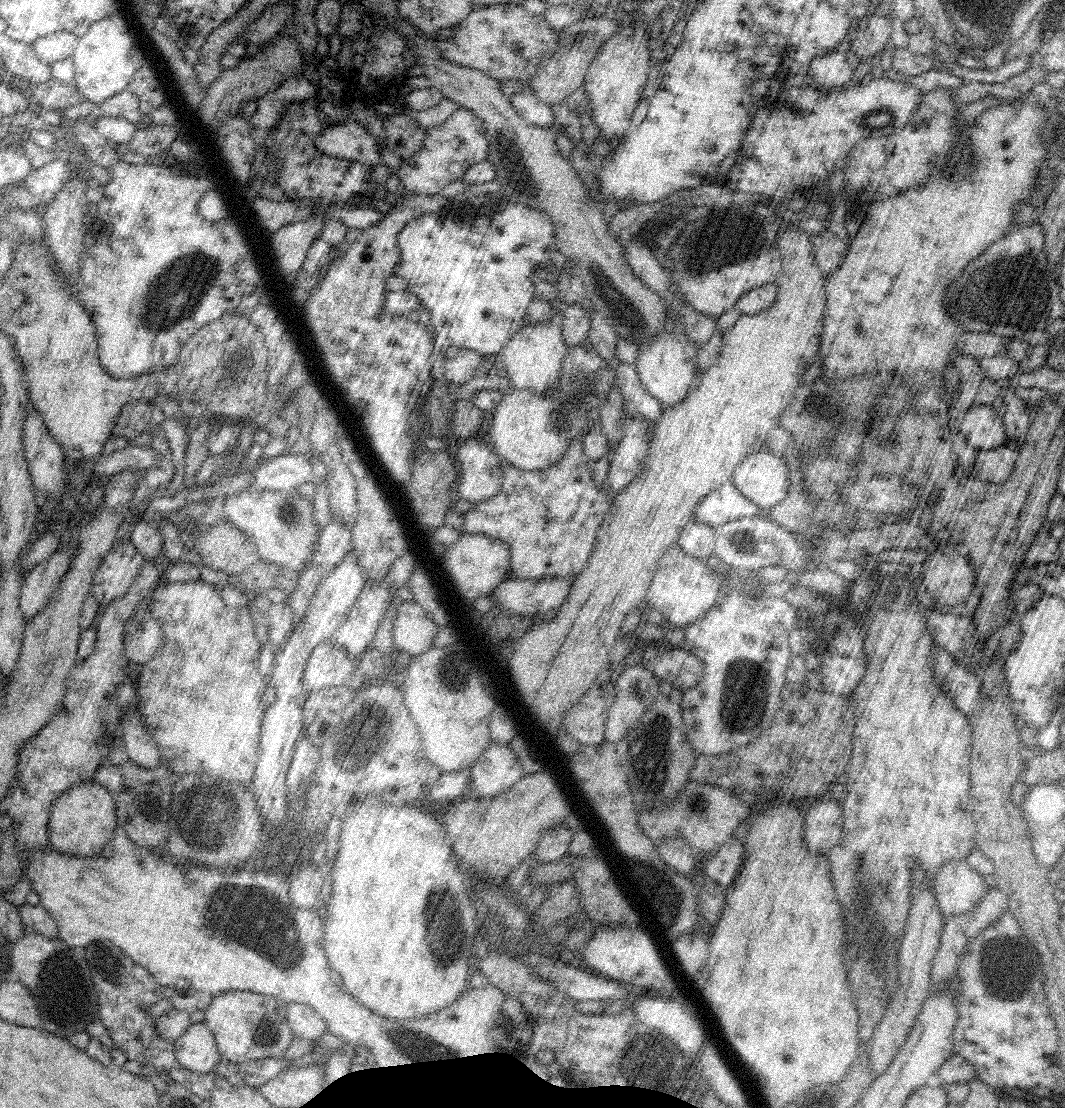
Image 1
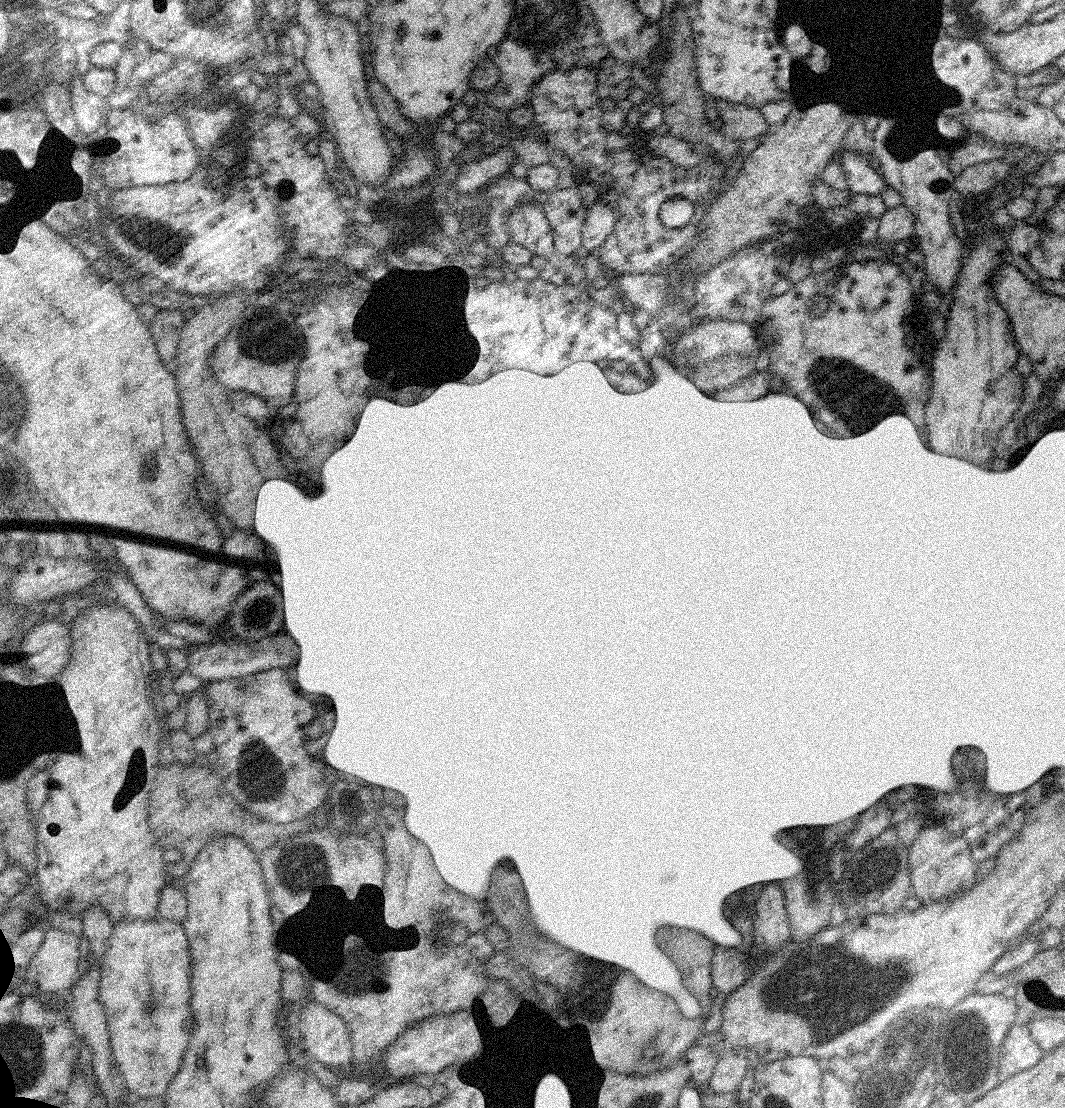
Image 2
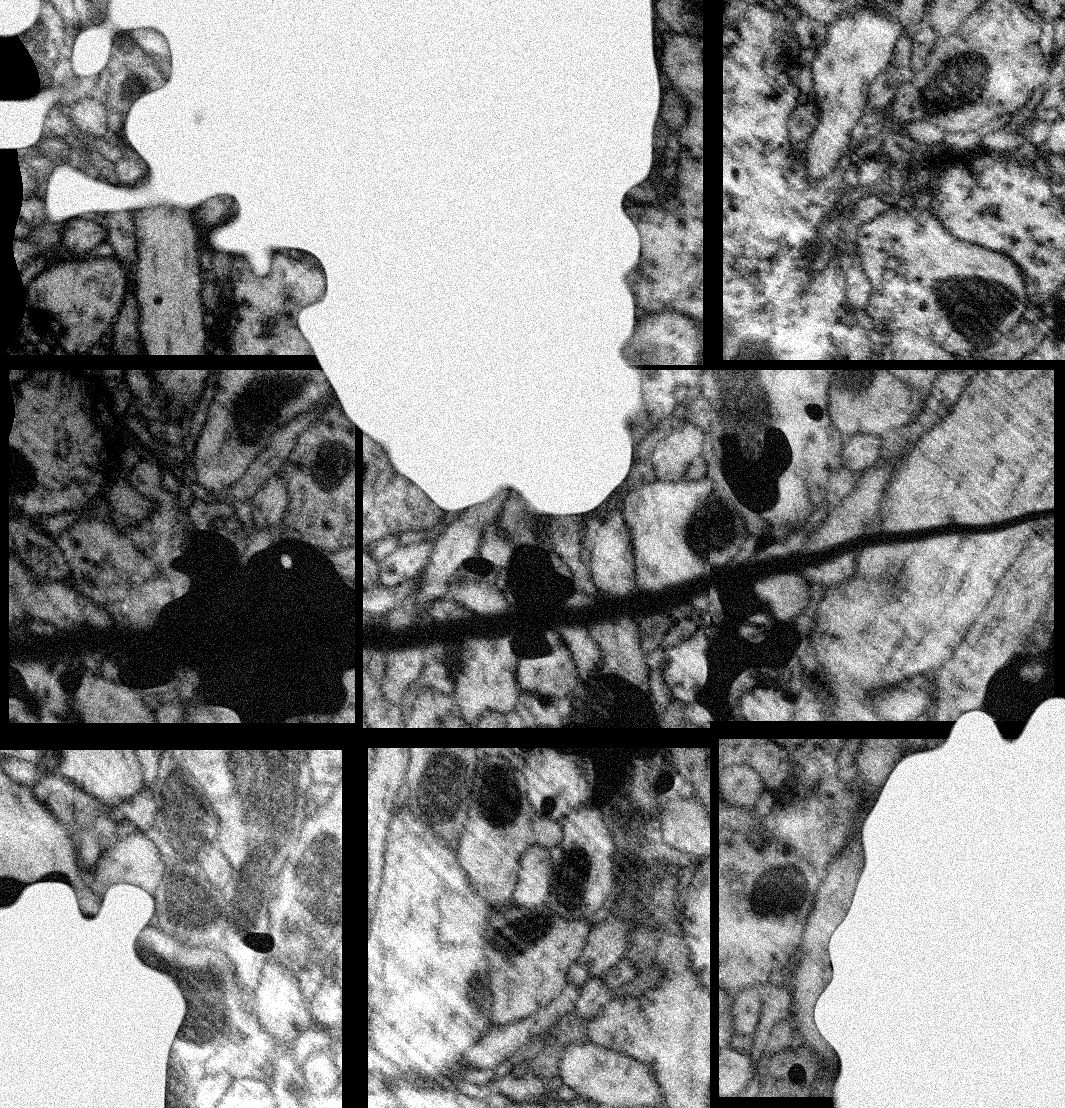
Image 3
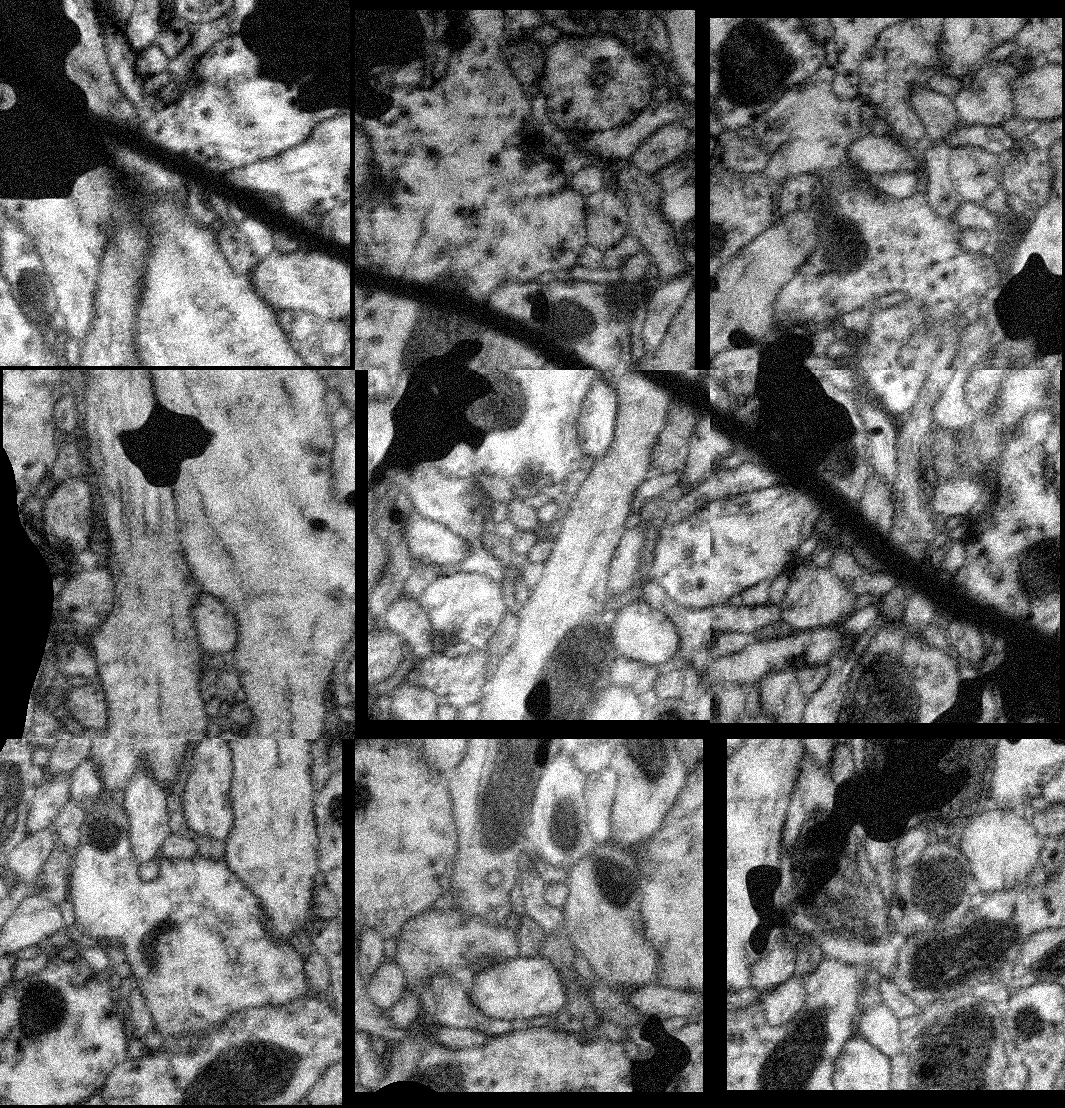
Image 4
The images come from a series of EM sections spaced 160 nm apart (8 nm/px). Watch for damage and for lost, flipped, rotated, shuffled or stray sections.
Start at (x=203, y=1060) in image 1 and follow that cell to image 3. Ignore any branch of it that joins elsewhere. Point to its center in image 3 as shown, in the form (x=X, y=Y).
(x=209, y=1090)

